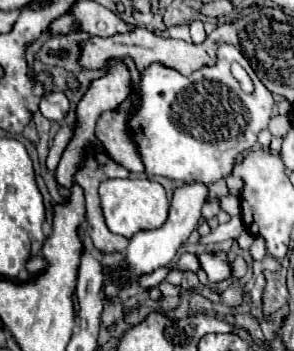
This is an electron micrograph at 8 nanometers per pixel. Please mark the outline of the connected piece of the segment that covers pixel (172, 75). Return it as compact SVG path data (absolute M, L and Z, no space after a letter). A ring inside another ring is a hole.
M223 45L219 49L217 63L213 67L203 67L189 77L181 75L177 69L153 63L141 73L141 79L133 85L133 91L137 95L137 107L129 117L129 135L139 149L141 161L145 165L145 175L163 175L167 179L177 179L183 183L203 181L205 185L211 185L221 177L227 177L231 173L231 165L235 163L235 157L257 143L257 135L267 127L273 109L271 91L257 79L247 59L233 45ZM231 63L241 63L241 67L251 75L255 83L255 91L251 95L241 91L239 83L229 71Z

